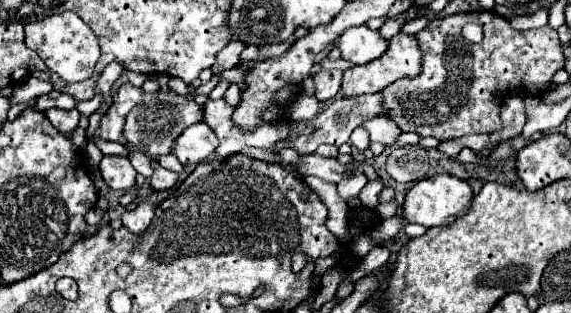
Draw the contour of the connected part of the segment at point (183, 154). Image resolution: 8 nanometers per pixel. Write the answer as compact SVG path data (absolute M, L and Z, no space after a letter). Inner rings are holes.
M199 122L187 128L175 140L173 154L179 158L183 166L189 166L189 164L199 164L207 160L217 150L217 146L219 146L219 140L215 132L205 122Z

